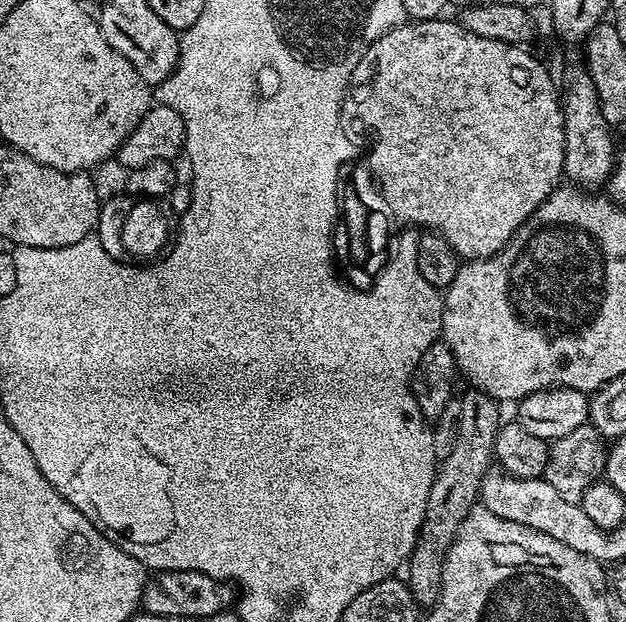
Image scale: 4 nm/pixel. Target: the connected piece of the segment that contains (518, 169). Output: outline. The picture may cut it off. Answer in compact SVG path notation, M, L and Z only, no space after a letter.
M440 16L437 18L430 18L427 22L416 22L414 20L404 21L401 26L394 26L385 36L381 36L369 49L365 52L365 56L361 56L361 60L357 64L357 68L351 77L351 84L347 87L347 94L343 98L343 107L341 108L341 116L344 127L348 131L354 132L359 129L361 133L368 134L371 137L371 170L370 173L379 181L379 187L383 193L382 205L386 207L392 219L398 220L400 218L403 222L408 222L411 226L423 226L424 231L434 232L440 234L445 240L449 240L449 244L459 254L460 259L474 260L477 258L492 258L498 250L503 250L505 244L511 237L518 232L525 224L532 212L534 212L542 202L547 201L547 197L557 189L560 185L561 179L564 177L563 161L565 160L565 124L563 123L563 104L561 101L561 90L555 82L551 79L551 74L534 58L533 55L527 51L522 45L513 42L502 42L501 40L489 40L485 36L477 36L473 32L469 32L458 21L446 22L446 17Z

